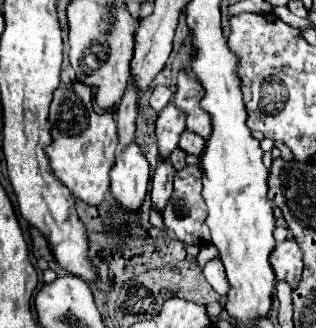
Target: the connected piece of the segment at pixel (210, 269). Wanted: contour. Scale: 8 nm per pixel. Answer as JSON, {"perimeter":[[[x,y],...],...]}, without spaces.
{"perimeter":[[[219,258],[207,262],[205,268],[203,268],[203,274],[205,274],[207,282],[213,286],[213,290],[215,290],[219,296],[227,296],[227,294],[229,294],[227,276],[225,276],[225,272],[223,272],[223,264],[221,264]]]}

